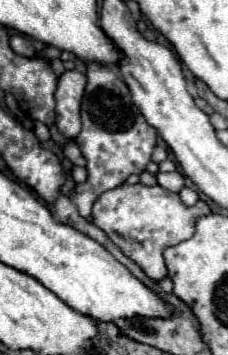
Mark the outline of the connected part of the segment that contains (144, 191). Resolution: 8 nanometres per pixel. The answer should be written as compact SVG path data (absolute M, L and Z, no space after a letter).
M122 184L114 190L104 192L92 208L92 218L98 228L102 228L108 238L132 258L148 278L160 280L166 276L166 266L162 252L168 246L174 246L182 240L188 240L194 234L194 222L198 216L208 214L210 208L206 202L198 200L192 208L186 208L178 194L164 190L162 186L142 186L142 184Z

